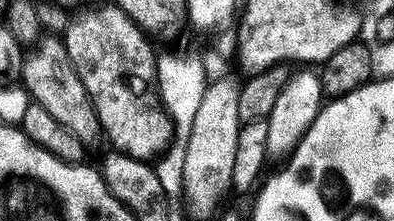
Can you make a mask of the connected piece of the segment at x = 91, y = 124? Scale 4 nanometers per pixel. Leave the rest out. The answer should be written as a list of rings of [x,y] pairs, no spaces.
[[[50,33],[44,34],[23,60],[22,86],[28,96],[46,109],[77,141],[84,145],[95,143],[103,135],[103,126],[93,109],[93,101],[89,93],[85,93],[85,85],[81,85],[81,77],[77,77],[77,69],[73,69],[73,61],[69,61],[67,47],[62,38]]]

